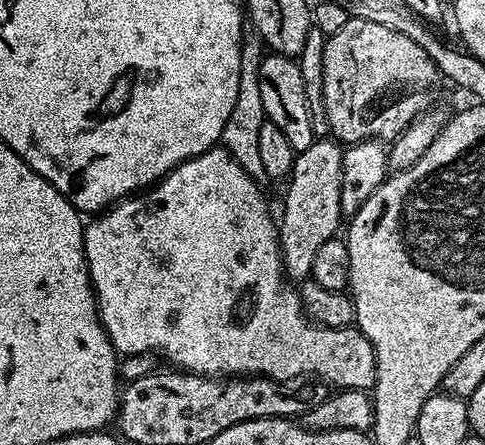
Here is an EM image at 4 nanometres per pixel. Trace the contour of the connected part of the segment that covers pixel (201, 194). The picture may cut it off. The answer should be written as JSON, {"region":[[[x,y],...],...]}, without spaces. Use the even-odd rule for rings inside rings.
{"region":[[[214,147],[203,151],[203,155],[193,157],[190,161],[182,161],[152,187],[138,192],[136,195],[122,197],[120,201],[96,214],[90,220],[93,221],[90,225],[88,222],[84,226],[85,262],[89,268],[89,281],[93,284],[97,312],[101,314],[101,325],[107,331],[109,342],[112,343],[118,354],[158,353],[159,356],[166,357],[173,364],[170,366],[202,377],[256,375],[270,377],[273,381],[282,383],[293,383],[298,379],[316,379],[337,391],[342,389],[372,390],[377,370],[375,351],[361,330],[356,327],[332,329],[326,325],[316,325],[301,308],[300,292],[287,280],[285,269],[281,265],[281,239],[278,222],[275,220],[274,214],[273,217],[269,214],[269,205],[265,202],[259,186],[261,185],[239,165],[228,150]],[[244,293],[250,293],[253,296],[253,310],[250,311],[246,321],[237,322],[233,318],[233,308],[240,303]]]}

